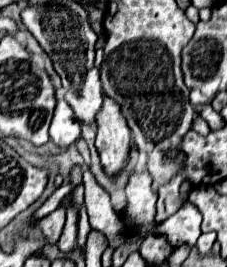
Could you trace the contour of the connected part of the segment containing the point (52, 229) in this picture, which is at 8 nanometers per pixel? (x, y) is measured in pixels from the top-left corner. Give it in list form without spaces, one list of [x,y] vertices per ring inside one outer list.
[[[56,209],[56,213],[50,213],[48,217],[40,219],[38,221],[38,227],[40,231],[44,233],[46,241],[50,245],[56,245],[60,235],[62,235],[62,227],[64,227],[64,213],[60,213],[60,209]]]

